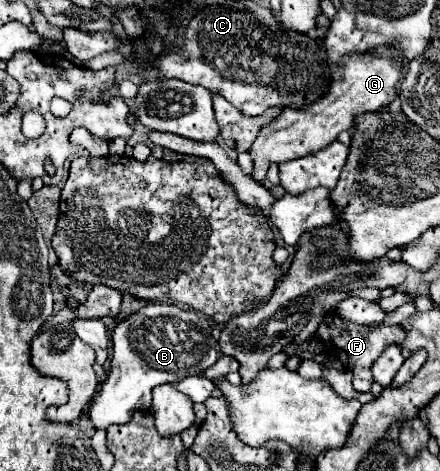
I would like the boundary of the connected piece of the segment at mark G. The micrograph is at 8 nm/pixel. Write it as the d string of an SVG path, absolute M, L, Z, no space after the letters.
M382 48L368 54L348 54L338 64L332 66L332 86L318 102L306 108L284 108L272 124L264 126L258 140L250 148L250 156L254 162L252 178L264 182L268 166L274 162L288 162L312 154L328 142L334 142L340 132L350 130L356 132L356 118L362 114L378 112L386 108L394 98L400 82L402 54L398 48Z

